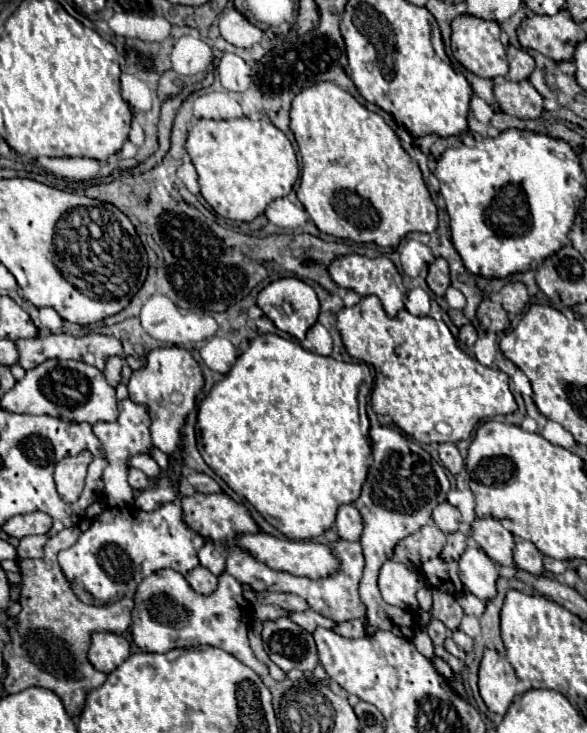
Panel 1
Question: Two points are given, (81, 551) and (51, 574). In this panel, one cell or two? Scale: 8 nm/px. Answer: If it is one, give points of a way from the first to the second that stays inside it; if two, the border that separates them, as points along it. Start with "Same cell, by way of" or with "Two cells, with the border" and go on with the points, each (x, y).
Two cells, with the border (81, 532), (76, 543), (72, 544), (70, 548), (62, 550), (58, 554), (57, 559), (64, 576), (70, 582), (76, 596), (83, 603), (102, 605)

